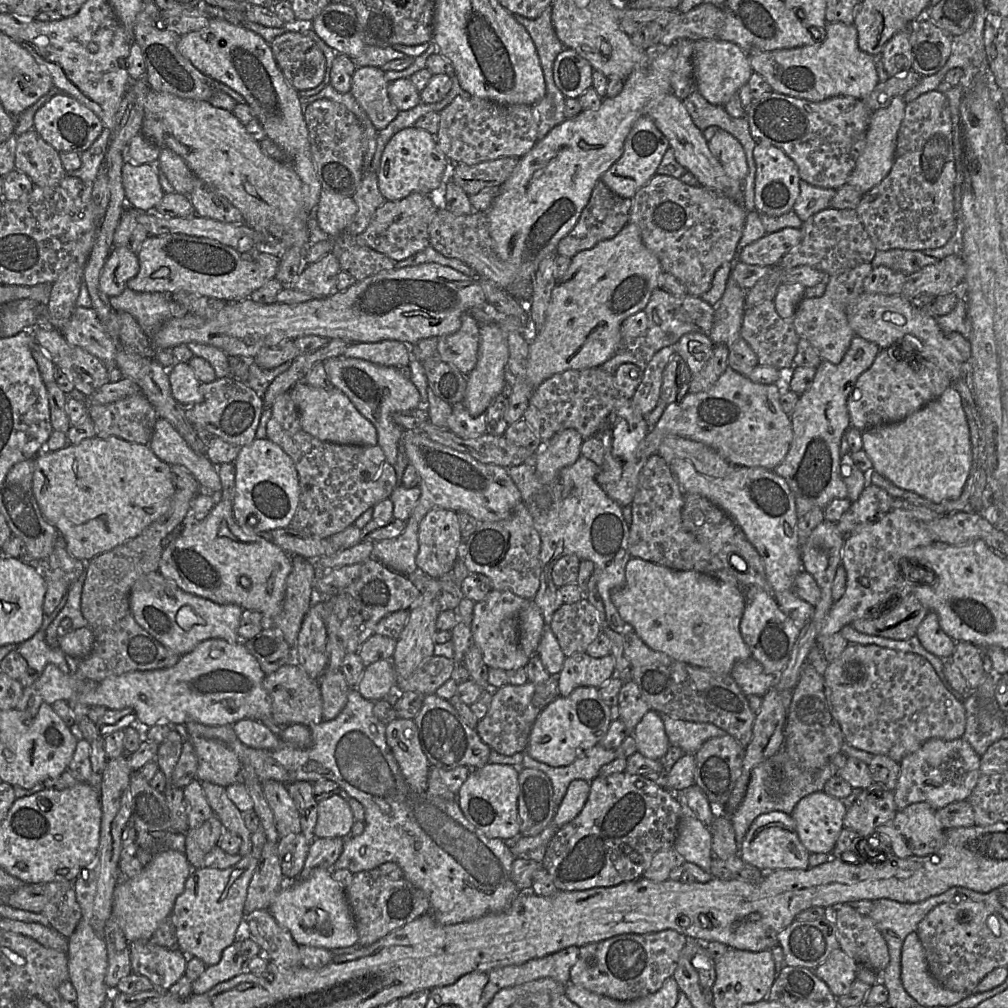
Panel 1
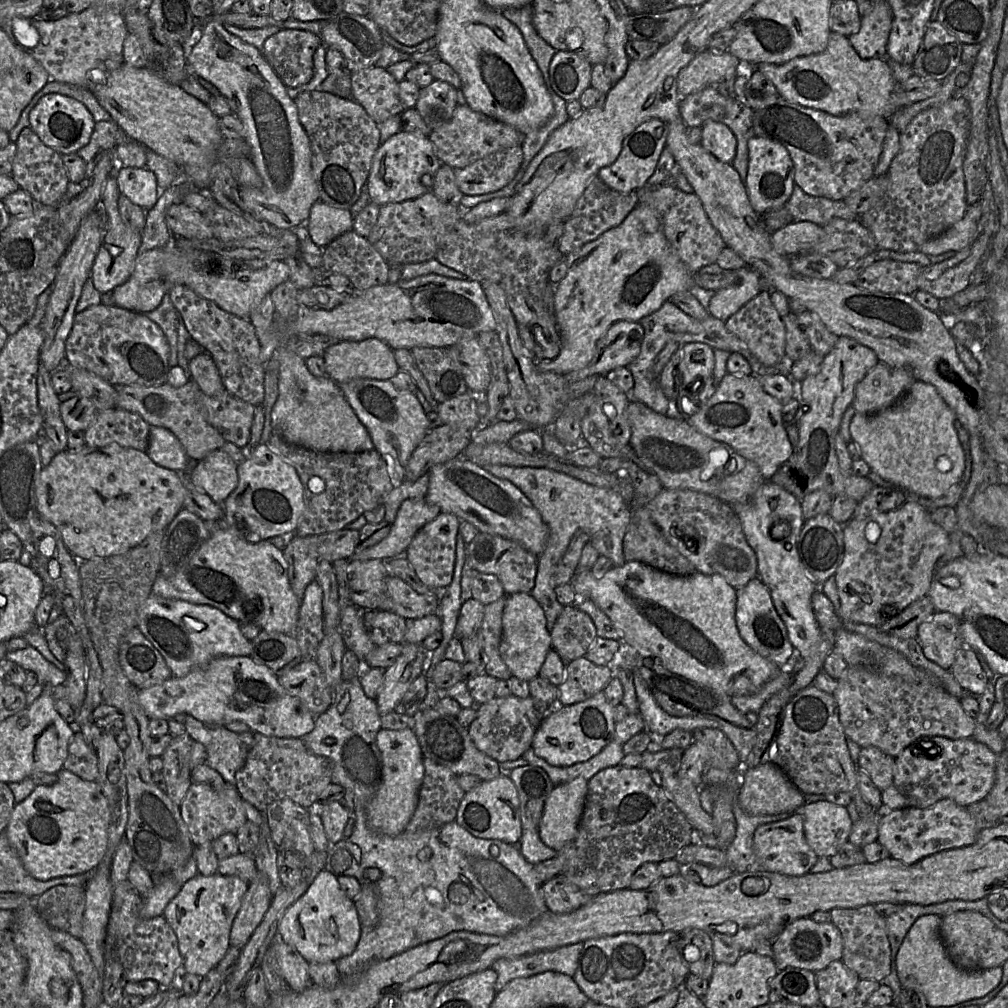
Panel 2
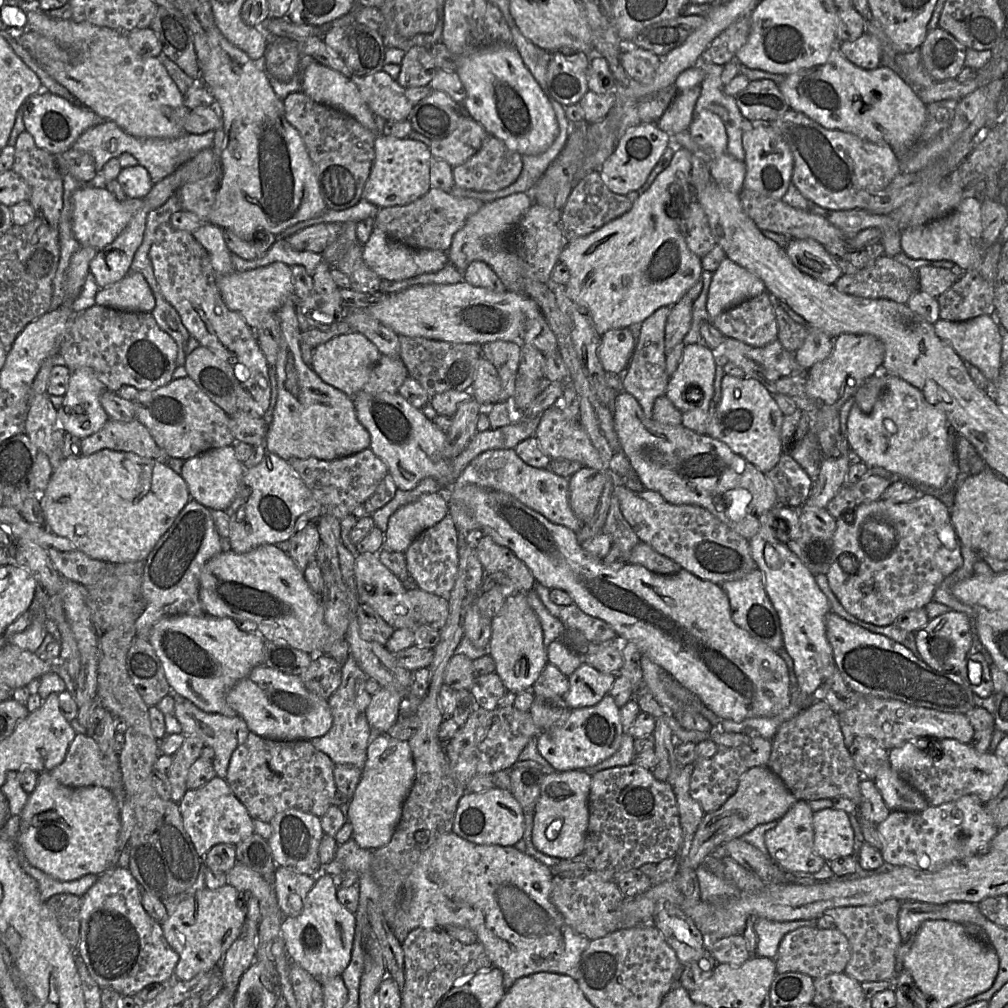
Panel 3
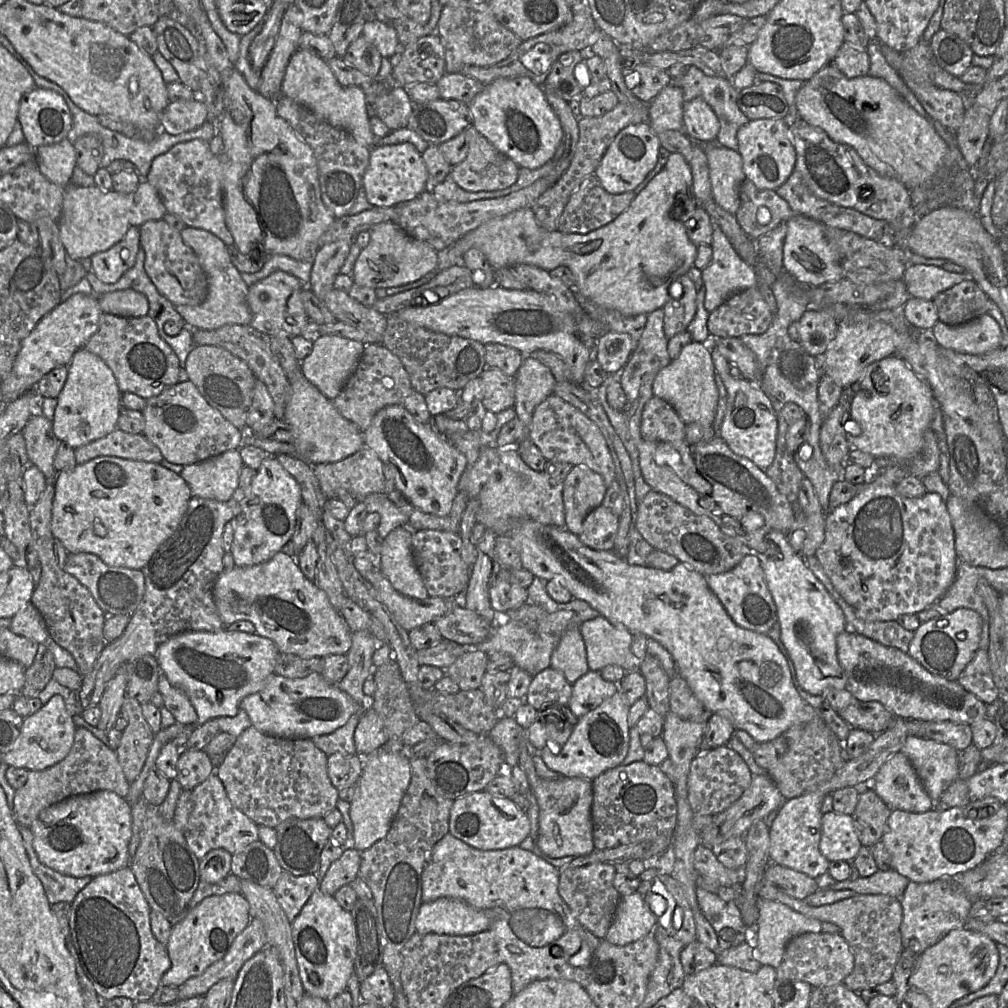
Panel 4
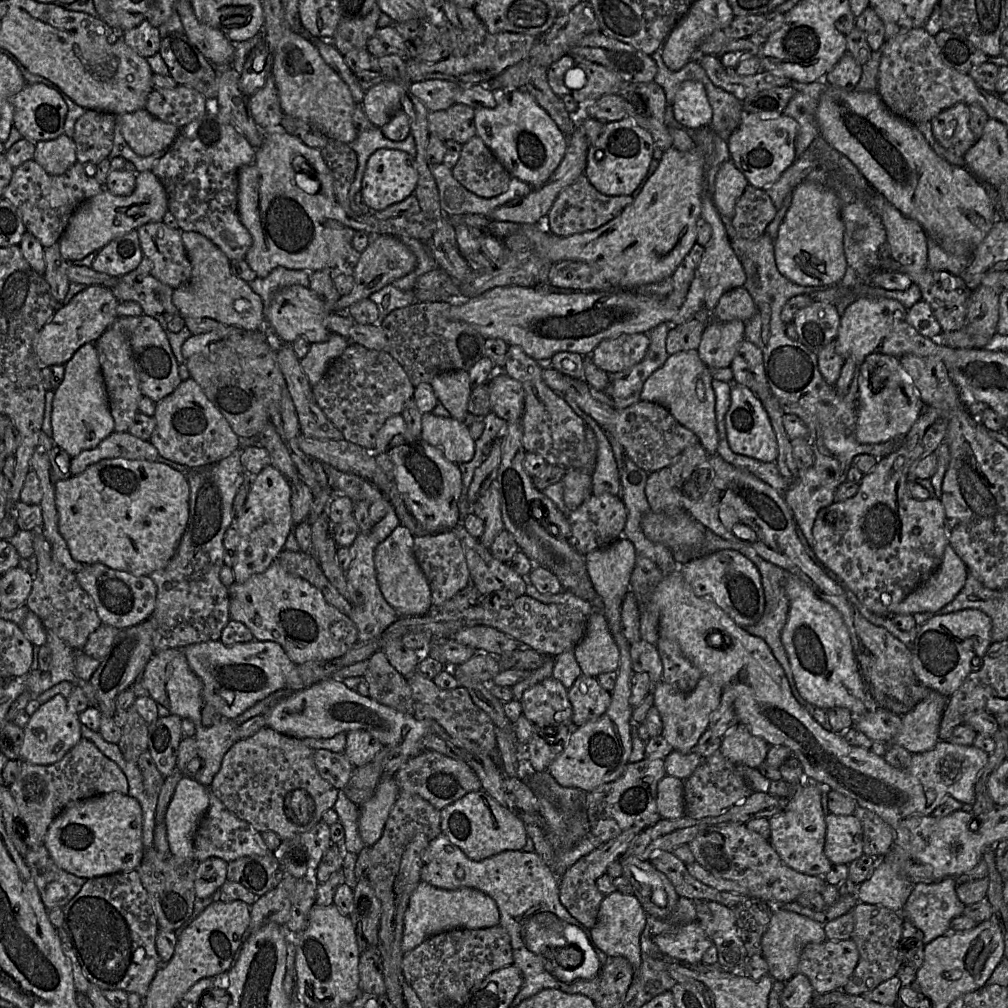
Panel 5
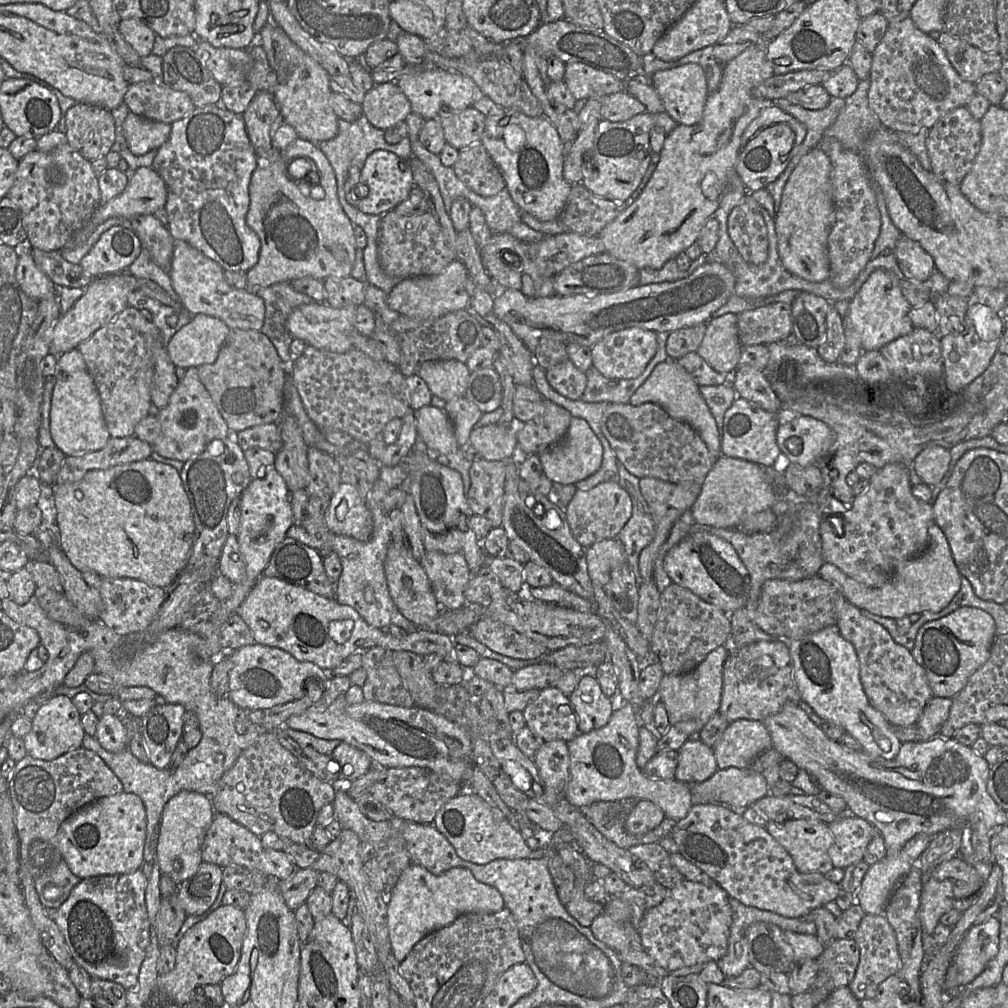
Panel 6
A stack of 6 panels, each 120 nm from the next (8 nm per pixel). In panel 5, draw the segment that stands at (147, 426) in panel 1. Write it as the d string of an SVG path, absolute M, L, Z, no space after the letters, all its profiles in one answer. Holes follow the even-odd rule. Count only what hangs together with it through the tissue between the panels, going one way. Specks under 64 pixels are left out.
M114 431L95 448L82 451L72 458L70 471L72 476L79 475L87 467L103 459L123 458L156 462L158 456L158 450L149 440L141 440L129 432Z

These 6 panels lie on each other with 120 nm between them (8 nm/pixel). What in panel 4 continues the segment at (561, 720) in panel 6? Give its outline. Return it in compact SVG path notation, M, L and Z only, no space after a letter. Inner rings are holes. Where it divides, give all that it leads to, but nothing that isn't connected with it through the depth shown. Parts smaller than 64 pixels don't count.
M550 666L533 677L524 702L542 712L550 706L568 706L571 694L571 684Z

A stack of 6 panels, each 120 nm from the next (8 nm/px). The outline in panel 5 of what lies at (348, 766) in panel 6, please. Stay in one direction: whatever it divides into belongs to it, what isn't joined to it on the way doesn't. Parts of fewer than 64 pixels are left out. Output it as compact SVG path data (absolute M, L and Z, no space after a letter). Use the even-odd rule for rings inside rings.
M353 730L347 733L345 756L355 768L371 762L384 745L365 730Z

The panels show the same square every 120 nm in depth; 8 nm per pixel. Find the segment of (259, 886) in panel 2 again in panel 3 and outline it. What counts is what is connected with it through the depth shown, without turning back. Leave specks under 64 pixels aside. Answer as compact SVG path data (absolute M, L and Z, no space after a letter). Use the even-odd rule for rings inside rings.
M247 919L242 930L228 948L222 963L222 978L224 988L231 990L233 996L237 990L240 979L256 958L259 923Z

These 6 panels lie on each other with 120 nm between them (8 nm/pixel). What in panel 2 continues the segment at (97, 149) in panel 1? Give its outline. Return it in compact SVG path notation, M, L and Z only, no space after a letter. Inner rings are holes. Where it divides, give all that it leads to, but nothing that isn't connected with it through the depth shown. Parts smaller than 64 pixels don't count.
M113 120L95 122L89 142L76 152L86 163L86 177L92 176L103 155L130 140Z

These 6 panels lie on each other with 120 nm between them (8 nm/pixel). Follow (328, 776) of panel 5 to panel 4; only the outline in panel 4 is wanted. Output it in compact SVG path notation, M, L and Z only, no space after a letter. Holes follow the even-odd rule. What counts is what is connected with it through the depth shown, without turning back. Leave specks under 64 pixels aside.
M340 753L329 755L327 770L332 784L340 791L359 781L363 772L363 757Z

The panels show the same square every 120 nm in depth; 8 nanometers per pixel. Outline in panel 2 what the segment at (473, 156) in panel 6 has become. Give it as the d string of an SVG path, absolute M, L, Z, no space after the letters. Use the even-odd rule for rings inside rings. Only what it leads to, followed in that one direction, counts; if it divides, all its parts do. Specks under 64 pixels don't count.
M521 146L493 152L464 168L454 169L457 186L468 196L499 191L514 179L522 161Z

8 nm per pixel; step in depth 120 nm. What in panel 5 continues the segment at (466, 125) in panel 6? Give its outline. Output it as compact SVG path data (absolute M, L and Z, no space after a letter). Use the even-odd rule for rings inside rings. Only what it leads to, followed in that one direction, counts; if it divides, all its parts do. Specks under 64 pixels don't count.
M455 103L445 110L429 111L428 129L442 140L454 140L465 144L477 135L475 108Z

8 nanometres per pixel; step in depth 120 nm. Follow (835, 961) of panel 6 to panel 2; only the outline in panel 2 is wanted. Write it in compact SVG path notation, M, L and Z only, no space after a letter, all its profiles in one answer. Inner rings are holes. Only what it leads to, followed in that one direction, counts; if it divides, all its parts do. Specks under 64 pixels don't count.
M804 917L786 926L772 941L772 949L778 971L794 967L817 972L831 962L842 959L843 940L839 929L832 922L818 923L810 917Z

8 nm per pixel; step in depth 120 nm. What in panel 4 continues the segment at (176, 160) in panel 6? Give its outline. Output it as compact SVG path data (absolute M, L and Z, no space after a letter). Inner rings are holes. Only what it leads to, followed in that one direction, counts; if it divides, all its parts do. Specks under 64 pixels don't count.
M192 139L155 157L147 180L156 189L167 213L179 217L187 227L214 234L229 247L234 238L225 221L223 173L222 156L211 152L209 141Z

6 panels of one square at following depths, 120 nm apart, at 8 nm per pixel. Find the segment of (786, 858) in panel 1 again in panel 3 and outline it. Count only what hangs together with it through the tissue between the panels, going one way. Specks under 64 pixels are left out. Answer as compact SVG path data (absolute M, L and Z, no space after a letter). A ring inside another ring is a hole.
M797 800L787 813L778 821L775 828L765 833L765 845L769 857L784 870L811 873L818 872L826 861L815 850L814 847L814 811L808 801Z

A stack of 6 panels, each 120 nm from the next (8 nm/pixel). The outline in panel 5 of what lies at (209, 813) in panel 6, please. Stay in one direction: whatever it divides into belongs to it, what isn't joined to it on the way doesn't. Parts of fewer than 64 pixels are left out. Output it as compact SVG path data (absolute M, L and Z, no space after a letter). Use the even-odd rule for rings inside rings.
M188 776L178 782L165 817L169 849L175 857L194 859L194 836L209 807L209 789Z

